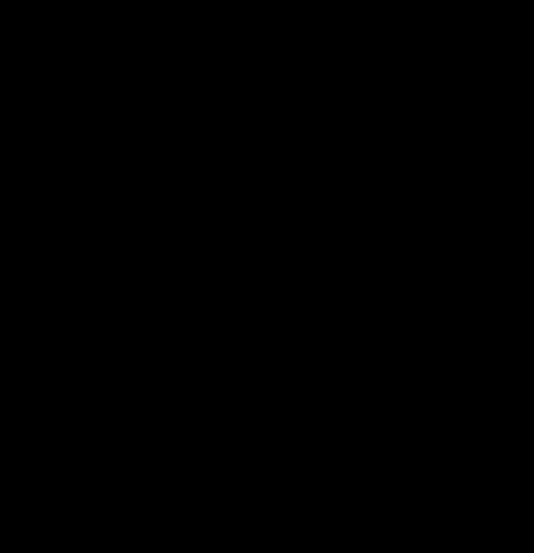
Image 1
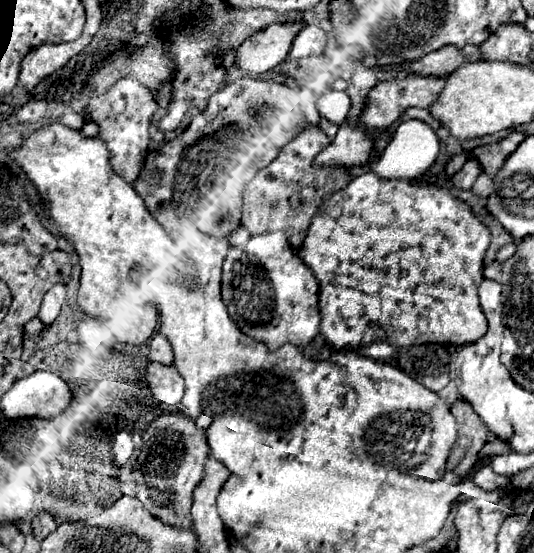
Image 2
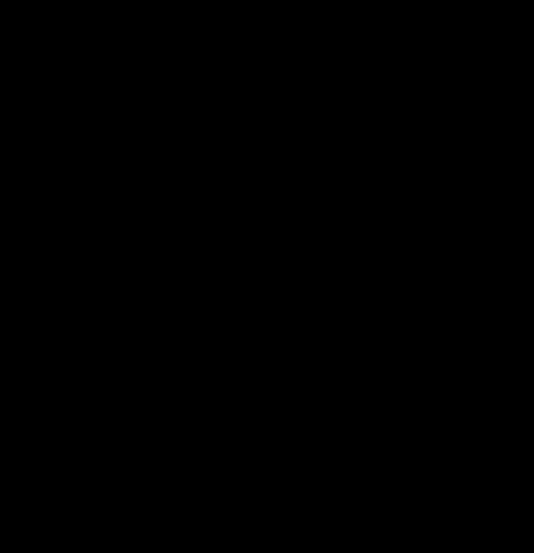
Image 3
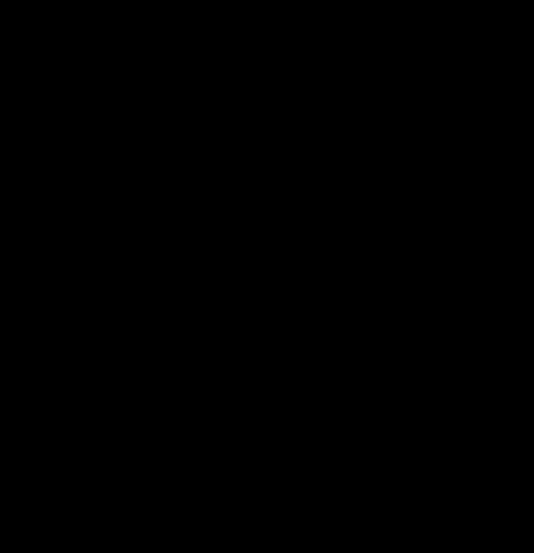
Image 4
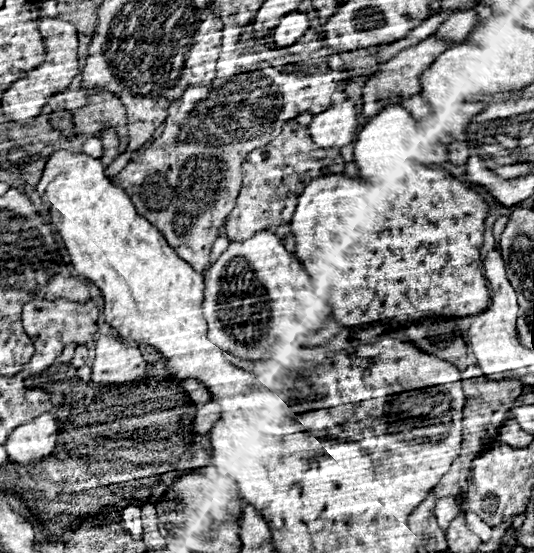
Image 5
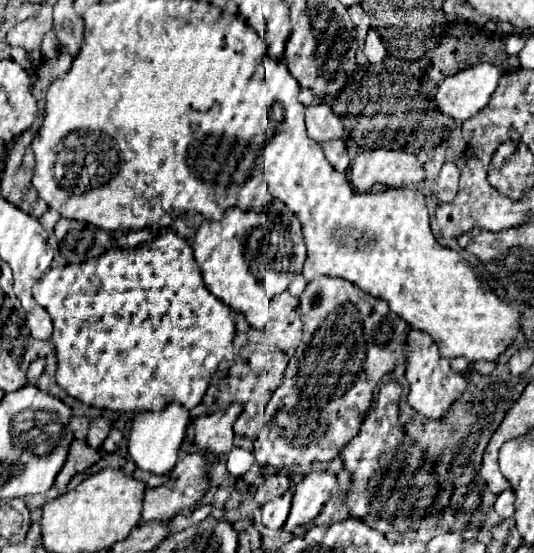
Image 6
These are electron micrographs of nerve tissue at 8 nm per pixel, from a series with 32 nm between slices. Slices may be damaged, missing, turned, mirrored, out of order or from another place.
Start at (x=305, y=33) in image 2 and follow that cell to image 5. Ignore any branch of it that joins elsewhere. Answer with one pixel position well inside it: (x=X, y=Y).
(x=294, y=22)

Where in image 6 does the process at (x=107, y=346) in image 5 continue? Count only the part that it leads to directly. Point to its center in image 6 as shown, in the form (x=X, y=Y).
(x=395, y=169)

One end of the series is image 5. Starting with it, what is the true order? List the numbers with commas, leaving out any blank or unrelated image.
5, 6, 2

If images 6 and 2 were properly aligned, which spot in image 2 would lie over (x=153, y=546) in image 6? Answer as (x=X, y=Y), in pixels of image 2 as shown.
(x=444, y=51)

